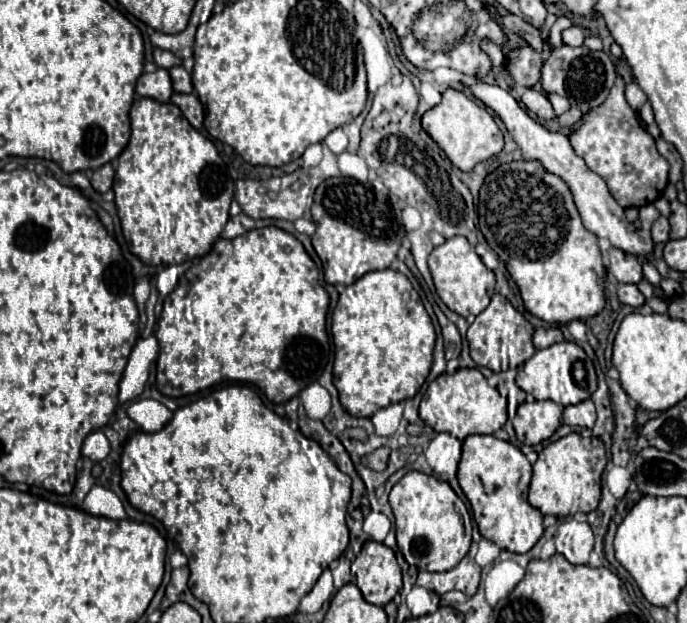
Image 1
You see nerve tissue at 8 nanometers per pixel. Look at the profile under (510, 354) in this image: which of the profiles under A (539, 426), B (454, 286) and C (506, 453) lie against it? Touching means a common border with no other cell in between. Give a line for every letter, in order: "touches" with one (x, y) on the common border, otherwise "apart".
A: apart
B: touches (484, 308)
C: apart

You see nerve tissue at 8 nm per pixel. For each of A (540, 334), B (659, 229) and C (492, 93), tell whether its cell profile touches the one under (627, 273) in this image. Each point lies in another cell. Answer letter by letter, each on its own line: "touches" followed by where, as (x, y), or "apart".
A: apart
B: apart
C: touches (626, 251)

